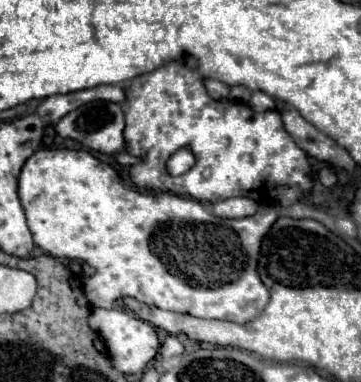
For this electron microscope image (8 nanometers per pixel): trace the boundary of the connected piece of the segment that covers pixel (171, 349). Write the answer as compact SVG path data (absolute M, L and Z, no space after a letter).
M167 335L167 337L163 339L163 343L161 343L161 349L159 349L159 353L161 353L161 359L179 357L183 351L185 351L183 343L181 343L177 337L173 337L173 335Z

